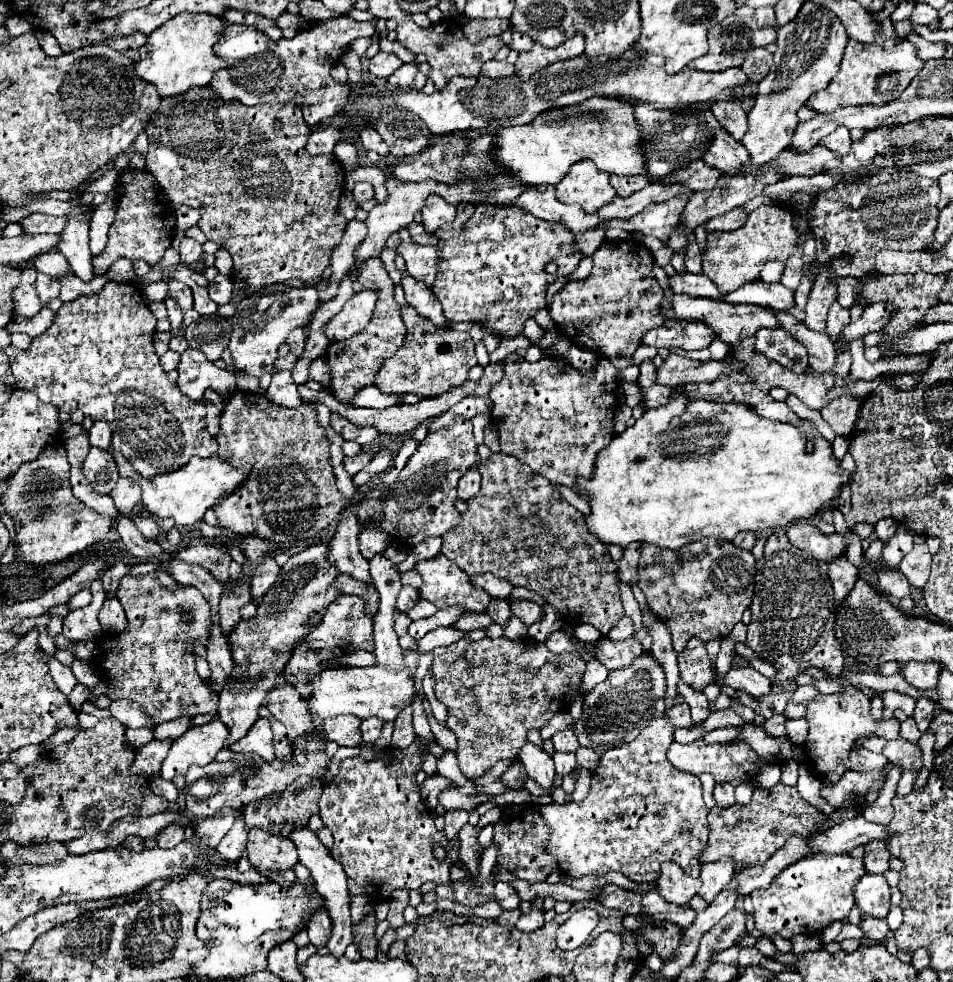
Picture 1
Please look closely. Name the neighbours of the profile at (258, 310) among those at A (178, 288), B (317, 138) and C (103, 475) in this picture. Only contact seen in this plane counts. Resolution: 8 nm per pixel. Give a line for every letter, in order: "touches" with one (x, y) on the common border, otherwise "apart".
A: apart
B: apart
C: apart

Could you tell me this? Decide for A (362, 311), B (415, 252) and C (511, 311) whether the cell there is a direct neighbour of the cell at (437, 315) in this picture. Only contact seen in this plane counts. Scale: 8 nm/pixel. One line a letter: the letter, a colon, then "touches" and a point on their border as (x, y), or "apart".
A: apart
B: touches (418, 280)
C: touches (440, 305)

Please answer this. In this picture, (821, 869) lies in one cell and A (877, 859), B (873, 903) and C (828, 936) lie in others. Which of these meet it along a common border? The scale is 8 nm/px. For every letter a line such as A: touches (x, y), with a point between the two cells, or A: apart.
A: touches (863, 865)
B: touches (855, 885)
C: touches (830, 924)

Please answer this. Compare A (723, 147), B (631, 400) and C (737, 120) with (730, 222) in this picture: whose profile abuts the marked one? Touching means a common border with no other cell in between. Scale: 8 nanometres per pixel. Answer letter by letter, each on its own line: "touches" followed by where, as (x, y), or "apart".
A: apart
B: apart
C: apart

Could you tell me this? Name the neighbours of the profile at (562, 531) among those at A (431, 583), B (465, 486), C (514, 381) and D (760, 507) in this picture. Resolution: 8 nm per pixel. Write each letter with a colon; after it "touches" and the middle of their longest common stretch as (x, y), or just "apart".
A: touches (456, 563)
B: touches (480, 483)
C: touches (529, 466)
D: touches (592, 534)

